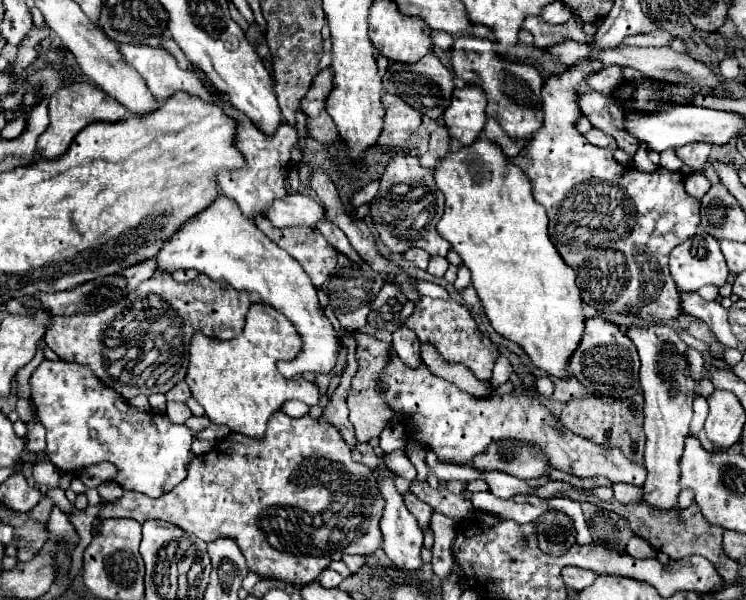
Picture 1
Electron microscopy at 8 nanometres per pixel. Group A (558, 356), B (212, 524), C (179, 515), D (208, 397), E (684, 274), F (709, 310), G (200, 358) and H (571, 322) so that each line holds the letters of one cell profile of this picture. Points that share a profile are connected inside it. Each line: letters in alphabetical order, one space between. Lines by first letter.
A H
B C
D G
E
F

